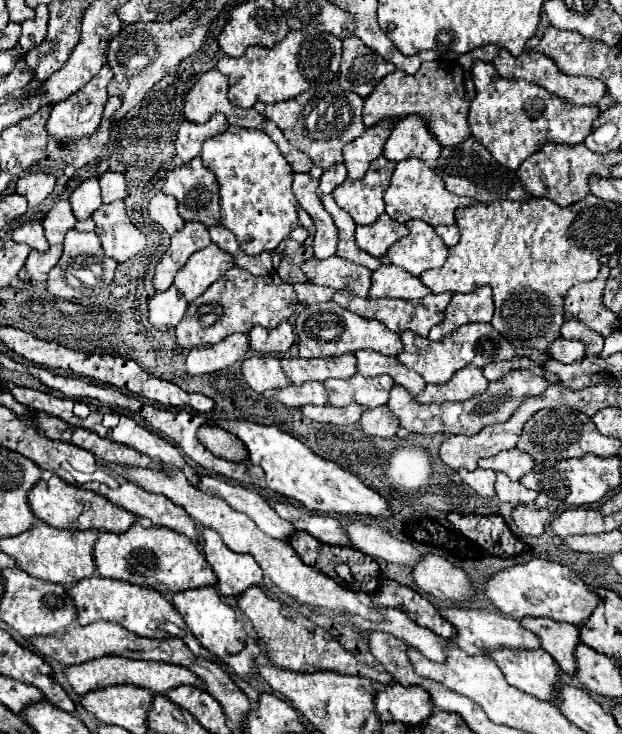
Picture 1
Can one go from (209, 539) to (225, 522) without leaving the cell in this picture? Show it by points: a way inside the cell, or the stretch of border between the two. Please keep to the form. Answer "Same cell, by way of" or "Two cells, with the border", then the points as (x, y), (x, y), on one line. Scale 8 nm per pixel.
Two cells, with the border (198, 527), (204, 526), (215, 530), (221, 537), (221, 540), (233, 552), (250, 554), (262, 568), (265, 578)

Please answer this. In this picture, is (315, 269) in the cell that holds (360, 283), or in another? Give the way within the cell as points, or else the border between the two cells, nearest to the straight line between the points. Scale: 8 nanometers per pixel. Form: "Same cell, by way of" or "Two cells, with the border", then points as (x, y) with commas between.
Same cell, by way of (338, 280)

